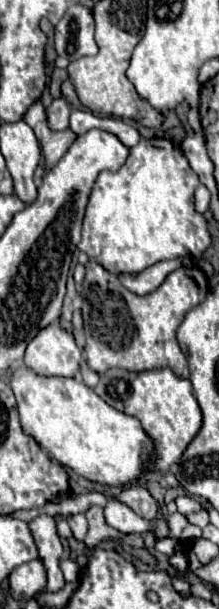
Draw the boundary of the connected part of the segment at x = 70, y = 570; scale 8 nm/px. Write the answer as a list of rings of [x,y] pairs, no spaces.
[[[65,559],[65,561],[61,561],[61,570],[66,582],[75,582],[79,579],[79,566],[71,559]]]

